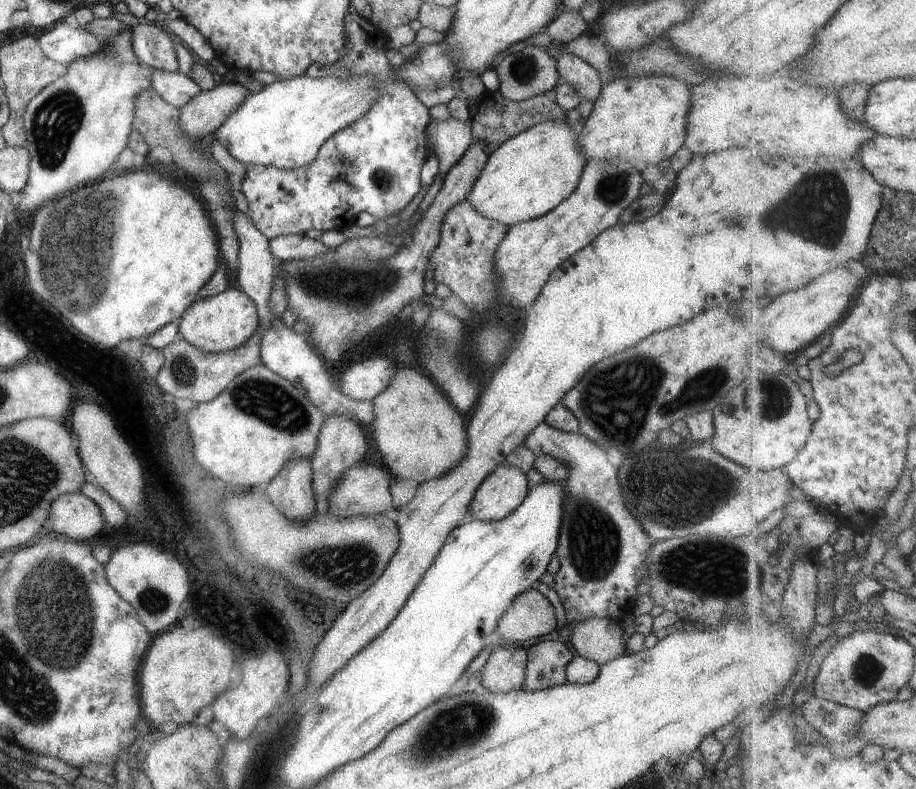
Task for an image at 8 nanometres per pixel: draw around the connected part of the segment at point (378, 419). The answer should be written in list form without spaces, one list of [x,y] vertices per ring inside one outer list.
[[[399,365],[393,374],[395,376],[391,376],[387,388],[371,399],[375,416],[372,423],[373,440],[383,460],[383,467],[393,477],[413,480],[418,484],[435,480],[455,468],[467,452],[466,420],[459,416],[459,412],[425,373]]]

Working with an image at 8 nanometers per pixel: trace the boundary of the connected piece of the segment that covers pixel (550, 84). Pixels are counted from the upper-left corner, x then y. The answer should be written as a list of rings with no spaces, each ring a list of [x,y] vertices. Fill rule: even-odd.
[[[527,46],[523,50],[507,54],[495,67],[499,80],[498,91],[509,100],[522,101],[540,94],[551,94],[559,78],[556,62],[550,53],[542,47]]]

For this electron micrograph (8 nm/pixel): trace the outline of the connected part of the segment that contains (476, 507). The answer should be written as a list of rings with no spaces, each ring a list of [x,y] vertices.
[[[504,463],[483,478],[467,507],[476,520],[500,520],[517,508],[527,494],[525,472]]]

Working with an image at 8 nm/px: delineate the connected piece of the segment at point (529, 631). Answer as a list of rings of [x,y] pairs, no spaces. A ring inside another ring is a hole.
[[[533,588],[521,592],[495,624],[495,636],[502,644],[525,642],[549,634],[556,627],[554,609],[541,592]]]

